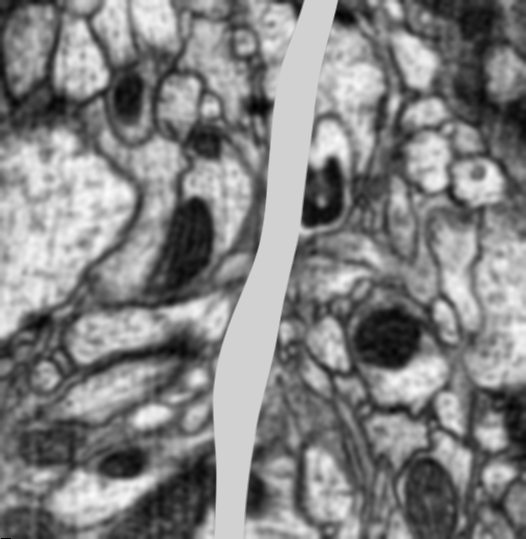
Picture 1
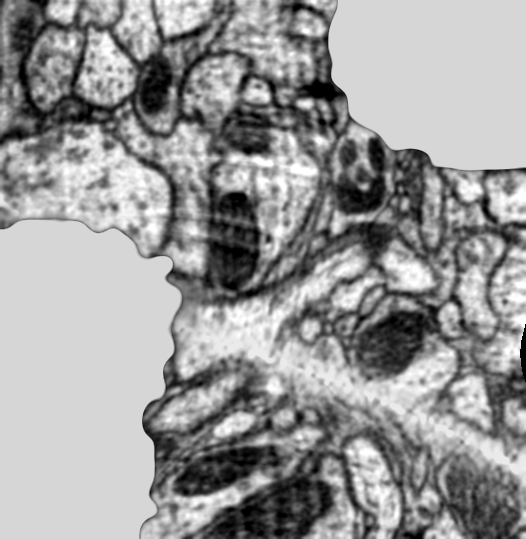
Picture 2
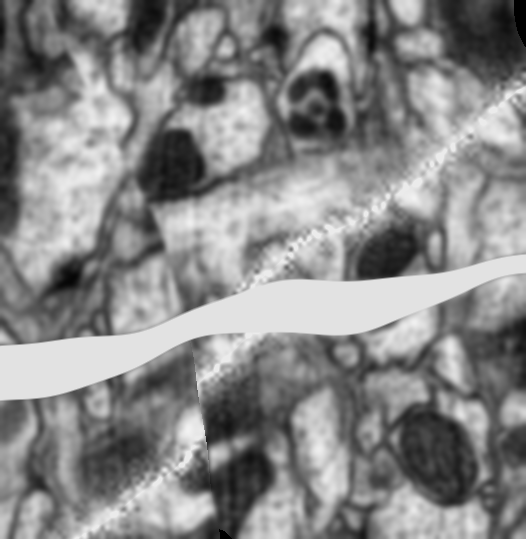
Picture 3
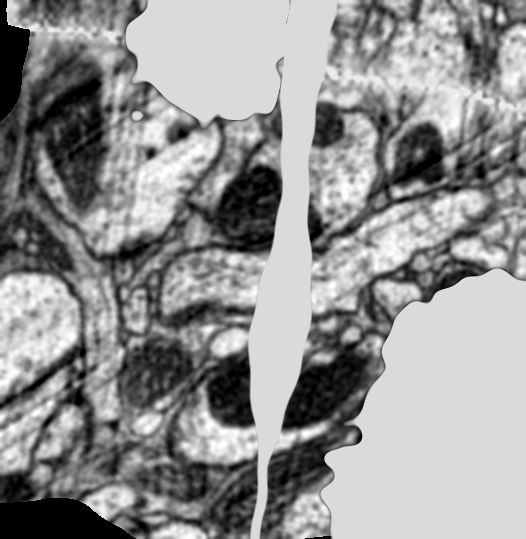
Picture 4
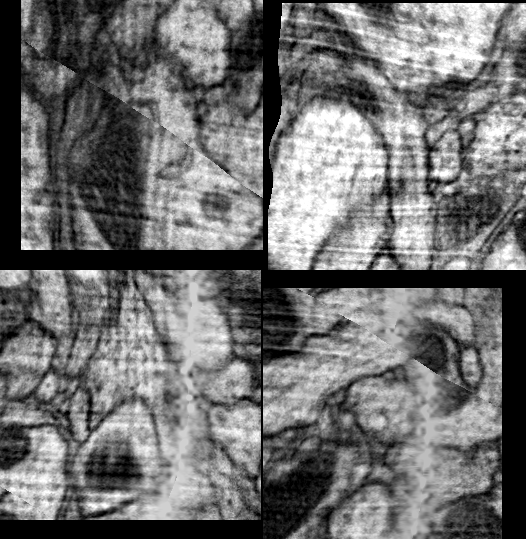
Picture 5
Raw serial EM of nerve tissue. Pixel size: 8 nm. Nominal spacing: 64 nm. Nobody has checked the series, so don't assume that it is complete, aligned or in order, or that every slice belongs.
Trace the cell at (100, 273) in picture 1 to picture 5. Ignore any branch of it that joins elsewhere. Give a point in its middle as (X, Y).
(250, 147)

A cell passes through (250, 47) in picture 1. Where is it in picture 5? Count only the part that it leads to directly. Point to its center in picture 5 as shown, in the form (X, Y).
(80, 356)

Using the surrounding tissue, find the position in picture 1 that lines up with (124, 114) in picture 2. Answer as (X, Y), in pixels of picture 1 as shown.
(98, 110)

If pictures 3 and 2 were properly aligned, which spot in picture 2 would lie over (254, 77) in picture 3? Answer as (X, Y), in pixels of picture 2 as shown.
(303, 128)

